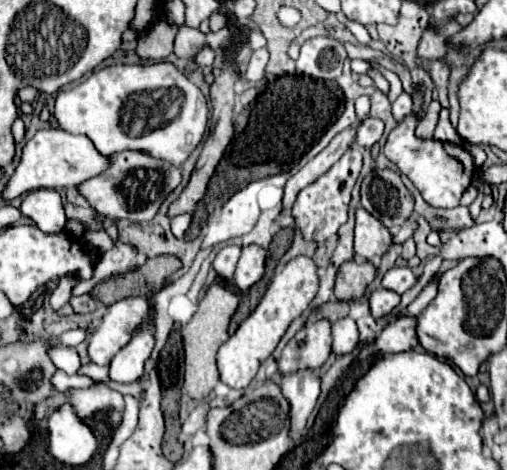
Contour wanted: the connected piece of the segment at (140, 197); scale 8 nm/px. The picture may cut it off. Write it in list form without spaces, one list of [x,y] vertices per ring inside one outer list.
[[[126,150],[120,154],[112,154],[108,170],[104,170],[104,174],[98,174],[96,178],[90,178],[88,182],[82,182],[78,186],[78,194],[88,200],[100,220],[118,222],[126,218],[134,222],[146,222],[156,216],[160,204],[180,184],[180,180],[180,170],[172,164]]]

